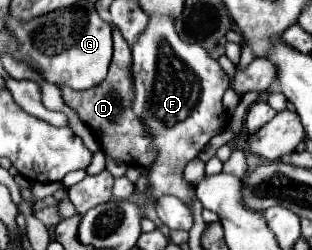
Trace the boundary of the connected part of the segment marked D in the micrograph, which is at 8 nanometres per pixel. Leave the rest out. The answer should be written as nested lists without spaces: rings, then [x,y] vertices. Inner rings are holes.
[[[113,26],[113,60],[109,66],[107,78],[97,84],[97,88],[89,88],[85,92],[77,92],[71,88],[61,88],[63,100],[67,106],[71,106],[79,118],[95,132],[99,144],[117,160],[129,164],[129,166],[151,166],[157,152],[151,146],[151,138],[145,134],[143,122],[133,116],[131,110],[131,98],[133,98],[133,84],[131,84],[131,46],[123,40],[121,32]]]

